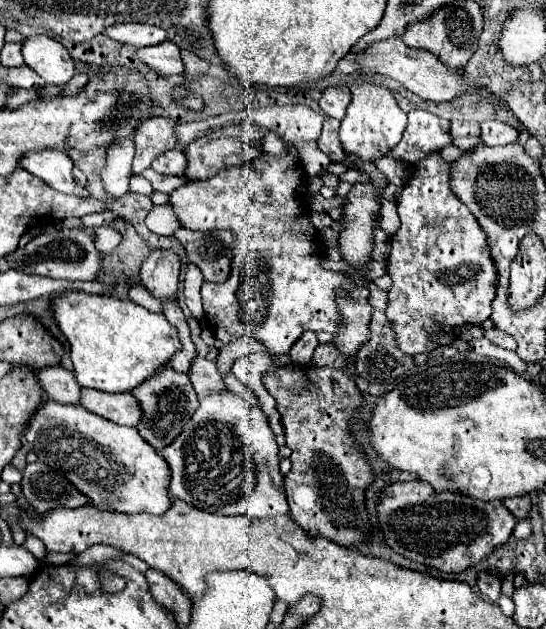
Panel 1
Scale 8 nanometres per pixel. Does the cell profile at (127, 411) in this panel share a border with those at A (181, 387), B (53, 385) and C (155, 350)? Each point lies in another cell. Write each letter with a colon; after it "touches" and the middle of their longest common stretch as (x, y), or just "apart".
A: touches (139, 407)
B: touches (79, 394)
C: touches (105, 391)

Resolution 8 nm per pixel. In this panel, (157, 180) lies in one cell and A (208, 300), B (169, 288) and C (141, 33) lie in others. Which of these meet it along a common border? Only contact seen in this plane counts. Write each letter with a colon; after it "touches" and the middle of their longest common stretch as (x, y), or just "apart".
A: touches (180, 187)
B: apart
C: apart

